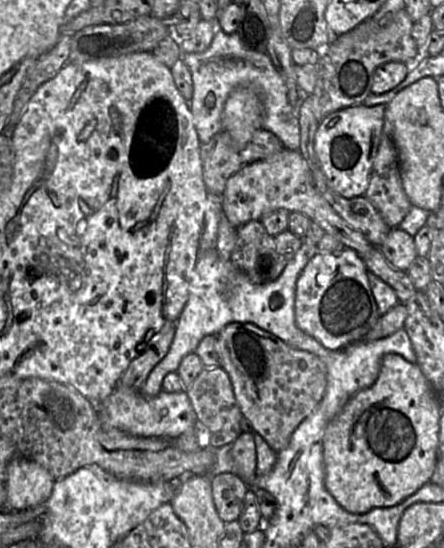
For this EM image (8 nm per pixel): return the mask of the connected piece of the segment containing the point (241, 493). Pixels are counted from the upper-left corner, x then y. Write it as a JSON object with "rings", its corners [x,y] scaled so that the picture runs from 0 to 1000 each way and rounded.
{"rings":[[[516,861],[475,870],[475,885],[480,914],[498,949],[505,954],[536,951],[559,885]]]}

